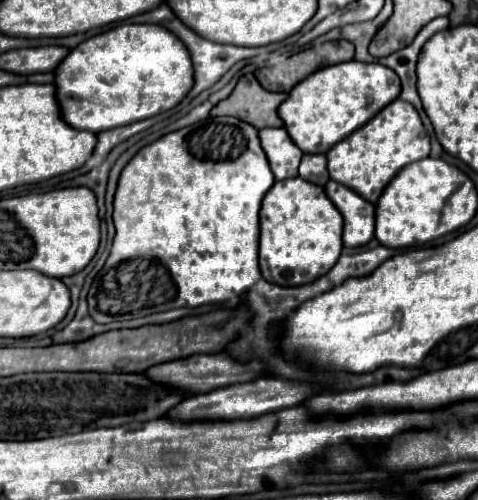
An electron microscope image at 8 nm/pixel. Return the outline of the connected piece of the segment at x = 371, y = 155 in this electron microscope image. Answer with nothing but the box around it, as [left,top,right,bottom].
[327,99,429,203]

